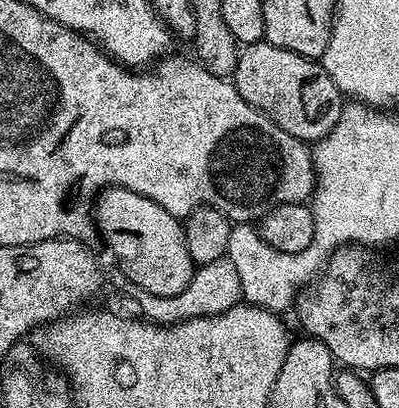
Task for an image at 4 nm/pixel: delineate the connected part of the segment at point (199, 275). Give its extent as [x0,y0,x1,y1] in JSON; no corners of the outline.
[101,255,242,326]

